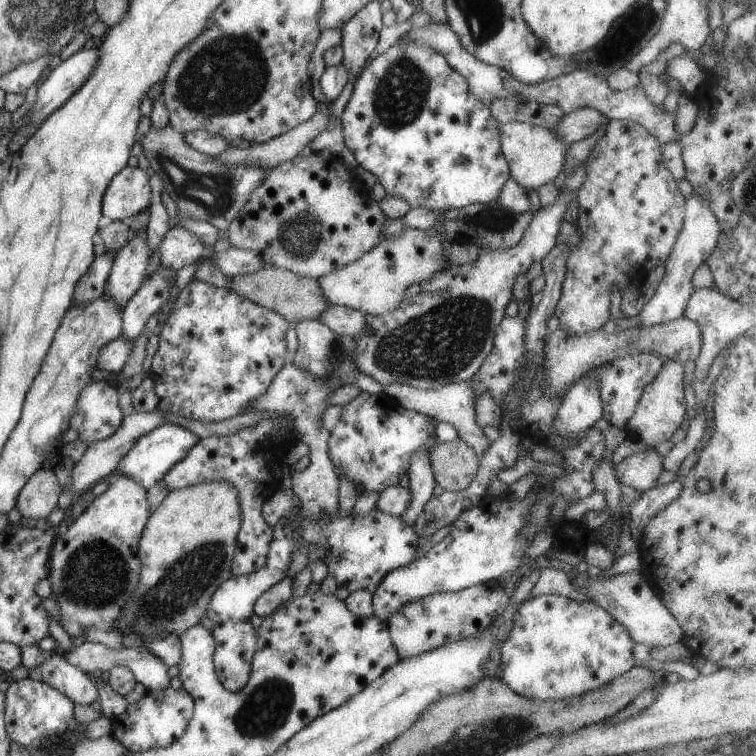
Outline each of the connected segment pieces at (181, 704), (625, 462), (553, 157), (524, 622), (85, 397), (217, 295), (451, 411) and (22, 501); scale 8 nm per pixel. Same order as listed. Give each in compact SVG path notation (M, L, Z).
M169 686L161 690L147 692L134 704L126 704L126 709L110 720L110 731L114 739L119 740L126 749L140 753L147 749L158 749L175 742L191 720L194 702L185 689L171 689Z
M649 448L623 458L613 467L614 474L621 484L641 492L653 487L657 477L664 470L662 456Z
M498 123L501 153L508 164L510 177L524 189L537 190L561 172L570 144L565 144L551 129L529 123Z
M556 593L535 596L525 599L517 607L511 622L512 629L500 647L500 680L511 692L525 698L540 701L567 700L600 689L633 666L631 648L635 642L628 630L607 609L593 601L576 601Z
M93 381L80 390L76 412L68 428L75 428L83 442L93 444L113 434L123 422L117 405L119 392L105 381Z
M191 279L178 293L170 313L158 334L158 346L151 357L147 376L154 382L161 412L177 412L199 422L217 422L248 408L248 402L265 392L283 366L285 330L289 323L276 312L239 296L229 288L214 287Z
M470 379L461 381L460 383L449 383L435 390L419 390L408 387L407 385L391 383L385 385L382 392L403 408L421 413L426 417L431 417L437 423L446 422L451 424L456 430L456 436L463 442L466 442L467 446L470 446L475 451L477 458L483 456L483 453L491 444L489 439L484 437L482 428L475 424L475 413L473 409L475 396L470 386Z
M37 469L18 492L16 503L21 517L45 519L56 507L60 487L52 469Z

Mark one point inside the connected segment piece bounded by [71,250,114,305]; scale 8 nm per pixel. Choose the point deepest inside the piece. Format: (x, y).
(90, 285)

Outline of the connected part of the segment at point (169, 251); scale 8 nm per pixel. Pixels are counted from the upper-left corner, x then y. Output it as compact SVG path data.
M175 225L167 229L155 251L162 267L177 271L182 266L193 265L200 258L204 245L187 229Z

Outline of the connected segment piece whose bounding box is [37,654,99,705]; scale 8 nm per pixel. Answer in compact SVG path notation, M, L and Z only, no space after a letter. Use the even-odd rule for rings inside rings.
M53 654L38 667L37 680L56 688L74 704L91 704L98 699L98 684L90 674L69 664L63 655Z

